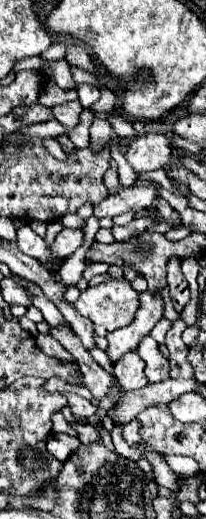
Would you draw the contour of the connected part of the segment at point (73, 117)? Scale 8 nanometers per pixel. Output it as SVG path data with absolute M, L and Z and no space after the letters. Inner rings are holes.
M70 101L70 103L62 103L56 105L52 109L52 115L70 131L80 123L80 113L82 113L82 105L80 101Z

